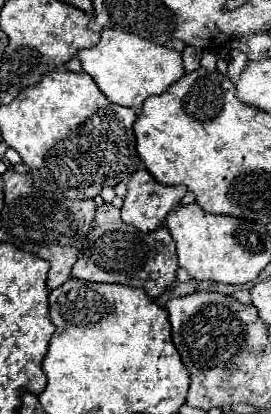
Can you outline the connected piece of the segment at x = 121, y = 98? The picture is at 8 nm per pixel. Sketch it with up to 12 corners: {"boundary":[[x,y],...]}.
{"boundary":[[103,29],[79,51],[111,103],[141,109],[185,75],[179,51]]}

